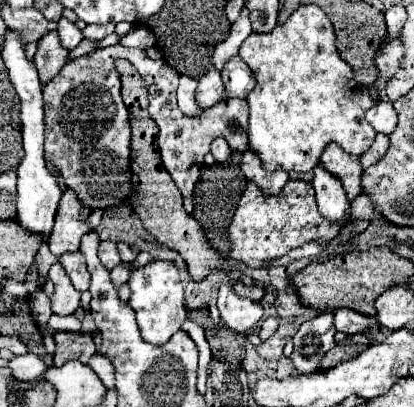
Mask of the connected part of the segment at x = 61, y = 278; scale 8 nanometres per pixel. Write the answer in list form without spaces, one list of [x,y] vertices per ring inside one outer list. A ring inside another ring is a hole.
[[[55,262],[47,274],[47,278],[55,284],[55,294],[51,300],[51,308],[55,314],[73,314],[79,308],[81,294],[73,288],[65,270],[59,262]]]

